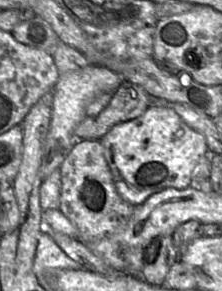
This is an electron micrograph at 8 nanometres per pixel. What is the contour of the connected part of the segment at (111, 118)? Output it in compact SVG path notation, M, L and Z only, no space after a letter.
M124 80L109 104L95 117L96 138L101 139L114 125L135 119L151 106L152 96L140 85Z

